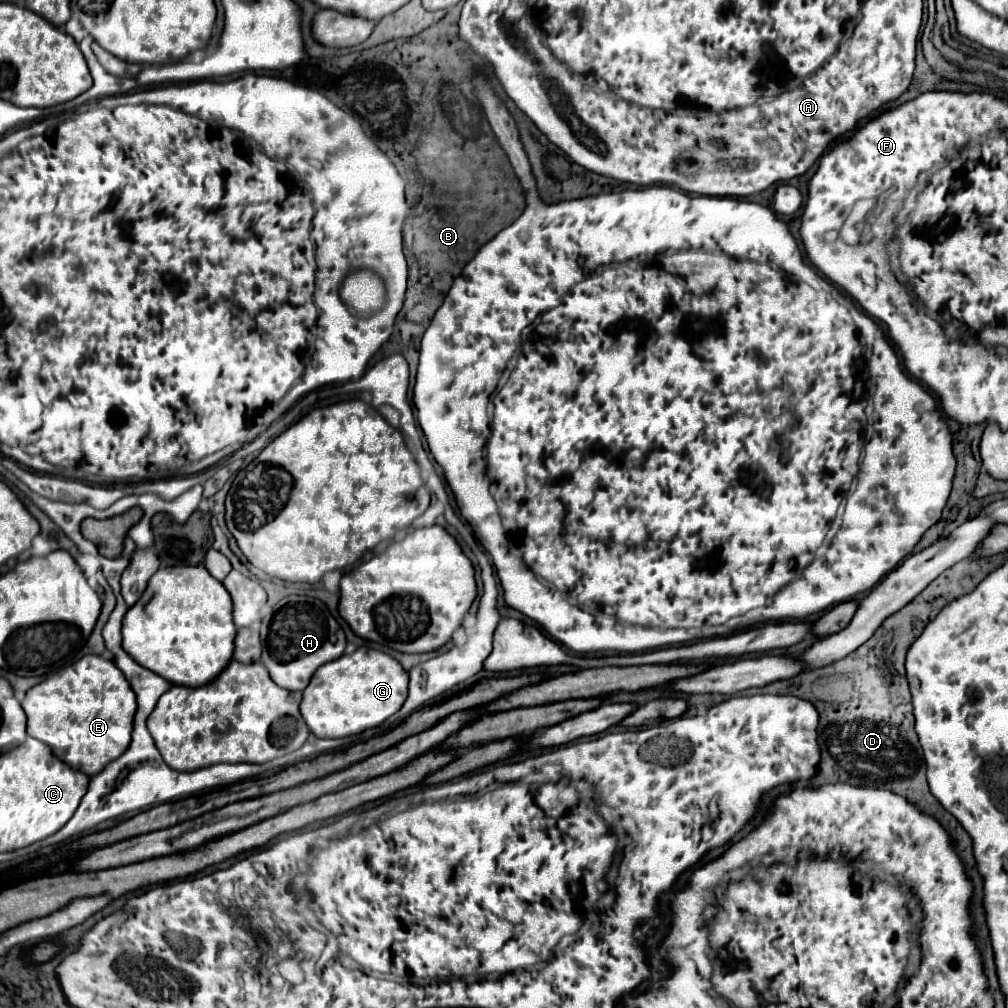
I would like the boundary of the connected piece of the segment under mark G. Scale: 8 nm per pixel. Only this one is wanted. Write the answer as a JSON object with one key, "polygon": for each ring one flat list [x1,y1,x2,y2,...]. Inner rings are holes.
{"polygon":[[359,647,355,653,343,655,313,673,303,691,299,711,309,731,321,739,357,735,381,725,387,717,399,711,407,699,407,683,407,671,397,659,373,647]]}

